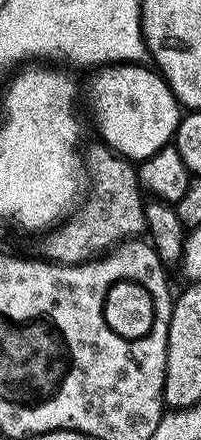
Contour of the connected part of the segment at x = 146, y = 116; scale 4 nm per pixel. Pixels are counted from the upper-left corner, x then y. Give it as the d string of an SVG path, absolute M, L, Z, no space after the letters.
M123 63L99 68L90 81L90 105L103 142L116 153L141 163L171 144L178 130L180 106L162 74L142 63Z

